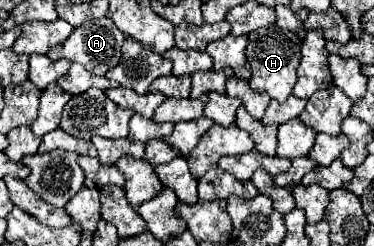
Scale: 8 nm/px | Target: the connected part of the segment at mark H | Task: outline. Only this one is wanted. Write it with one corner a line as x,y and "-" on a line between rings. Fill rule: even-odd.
276,24
258,28
250,32
248,36
248,48
246,48
246,58
252,68
250,76
250,86
254,90
264,90
278,102
284,102
296,84
296,68
300,64
300,48
302,48
302,38
290,30
282,30

